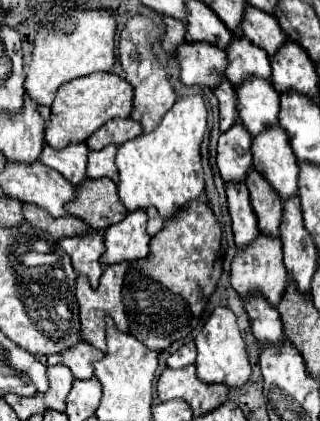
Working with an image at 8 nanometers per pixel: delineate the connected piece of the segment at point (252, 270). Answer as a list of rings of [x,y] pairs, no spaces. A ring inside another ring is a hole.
[[[260,233],[258,239],[254,239],[250,243],[250,247],[242,247],[238,249],[234,261],[232,261],[232,287],[242,295],[250,295],[250,293],[260,293],[264,295],[274,307],[280,303],[284,291],[286,291],[286,283],[290,279],[286,267],[284,267],[284,261],[282,261],[282,243],[278,237],[272,237],[272,235],[264,235]]]

